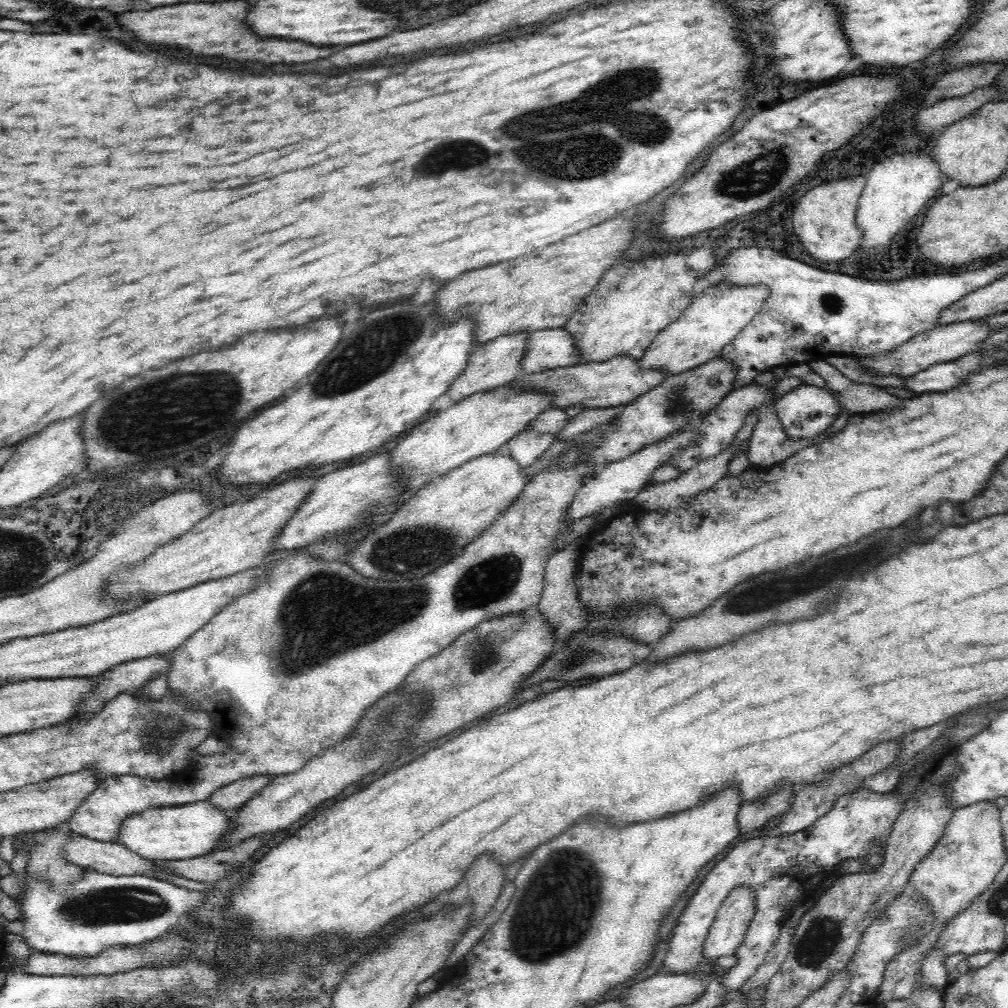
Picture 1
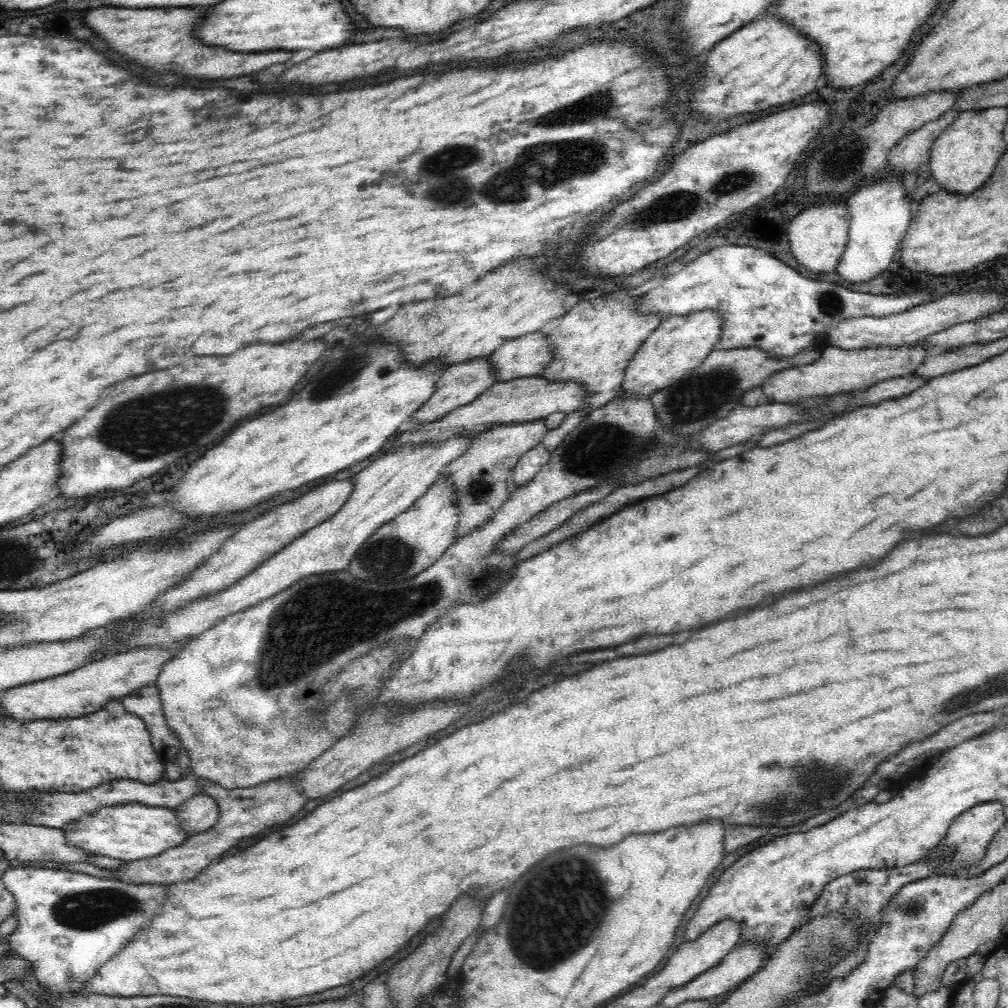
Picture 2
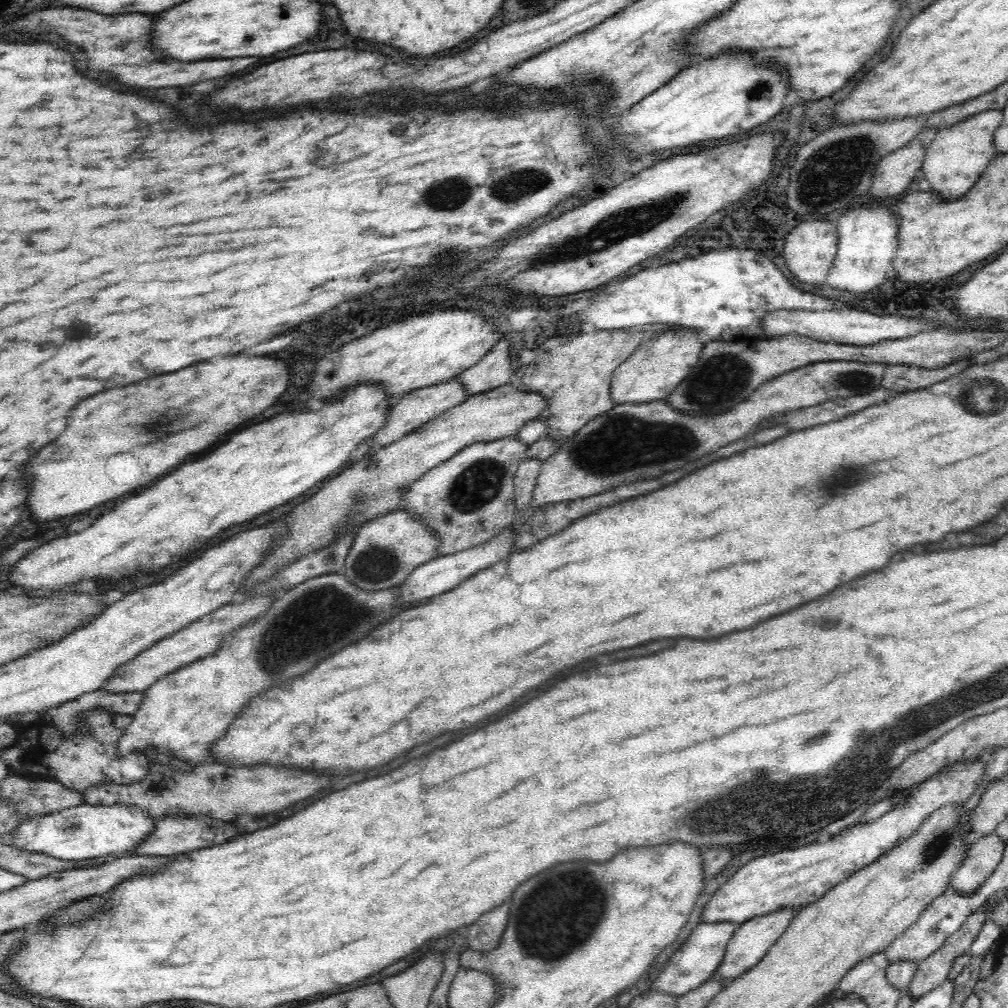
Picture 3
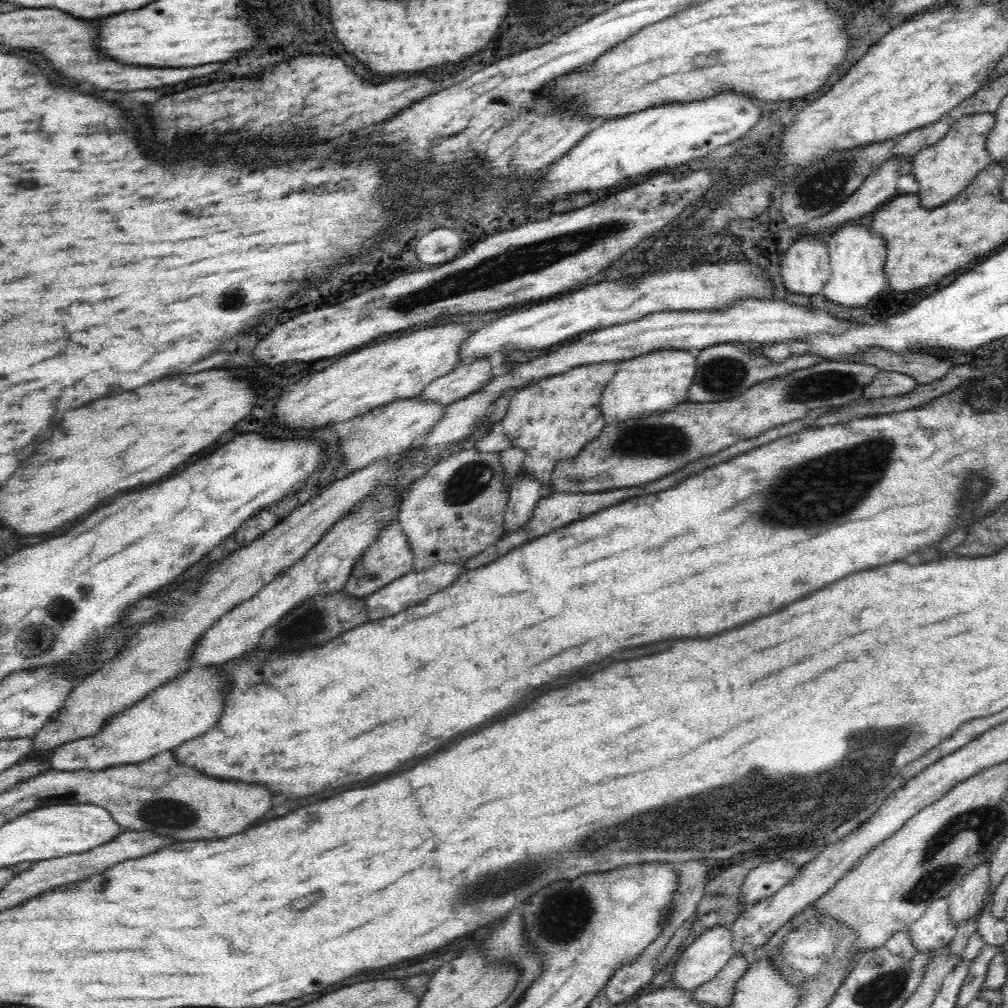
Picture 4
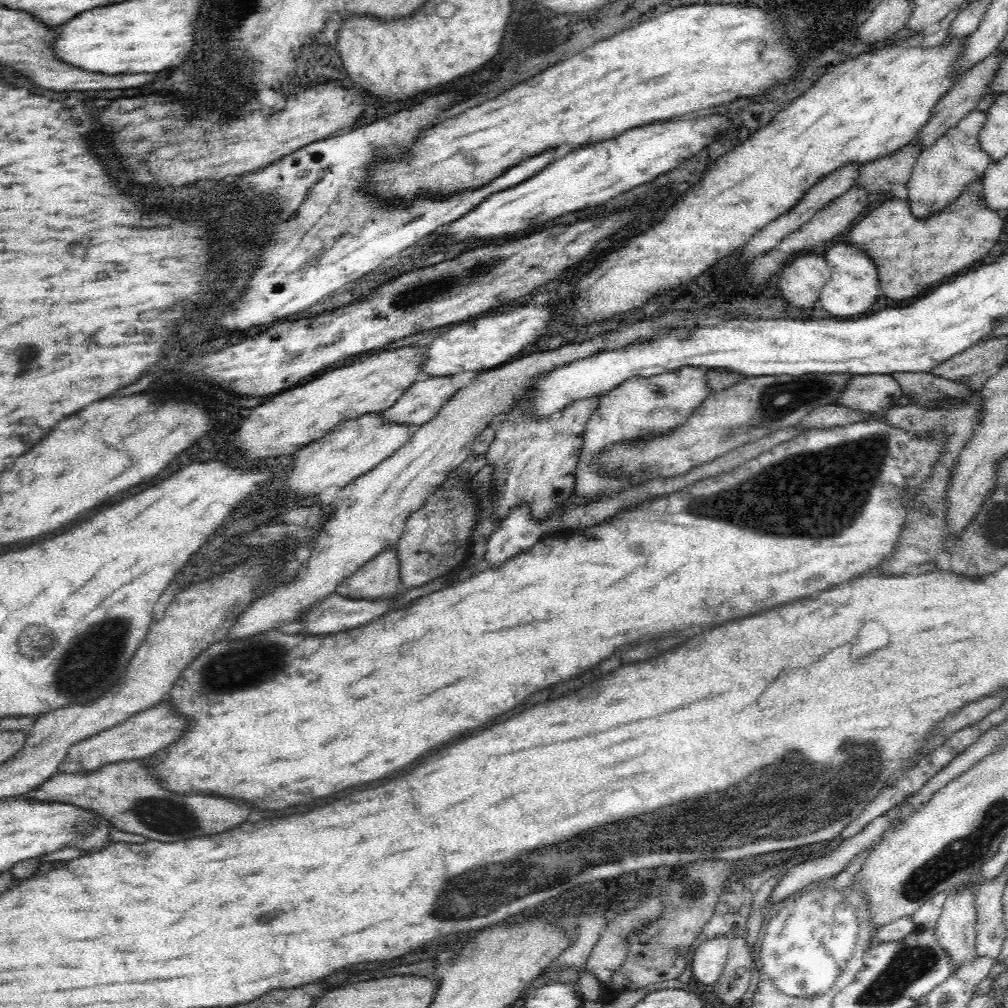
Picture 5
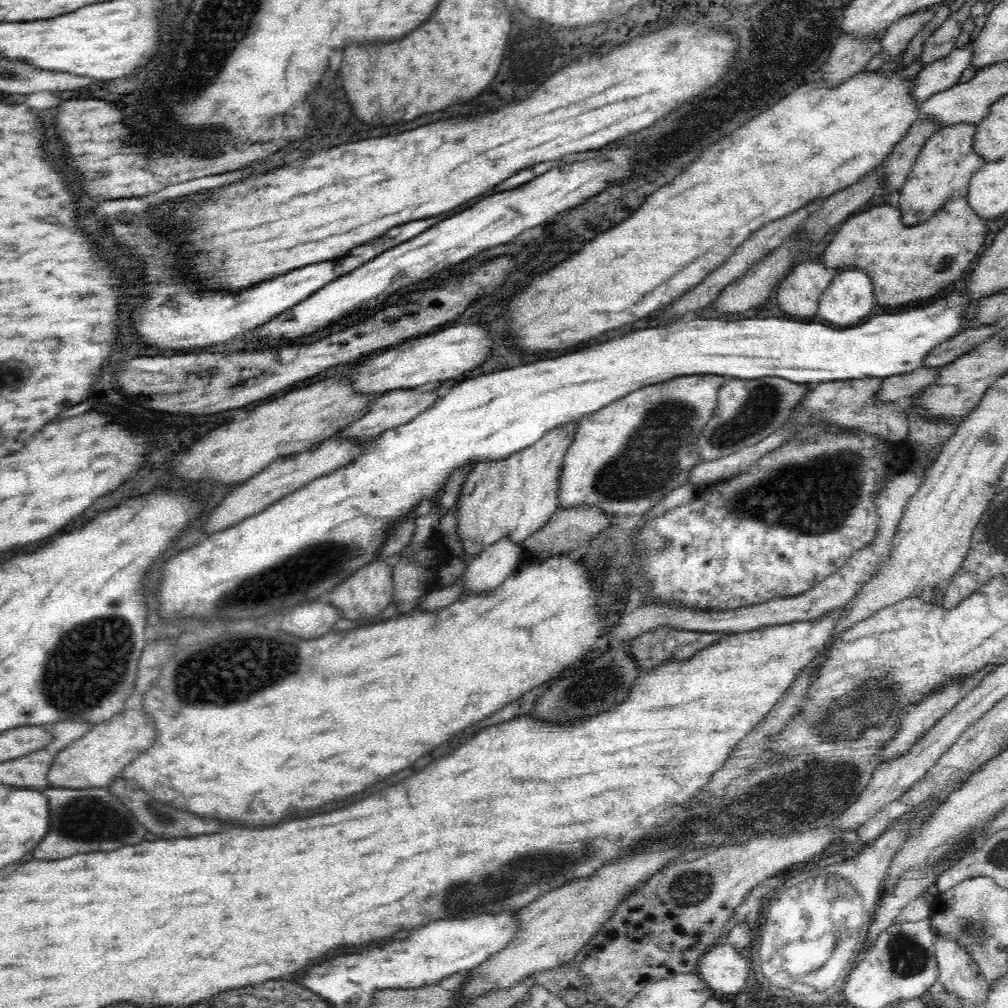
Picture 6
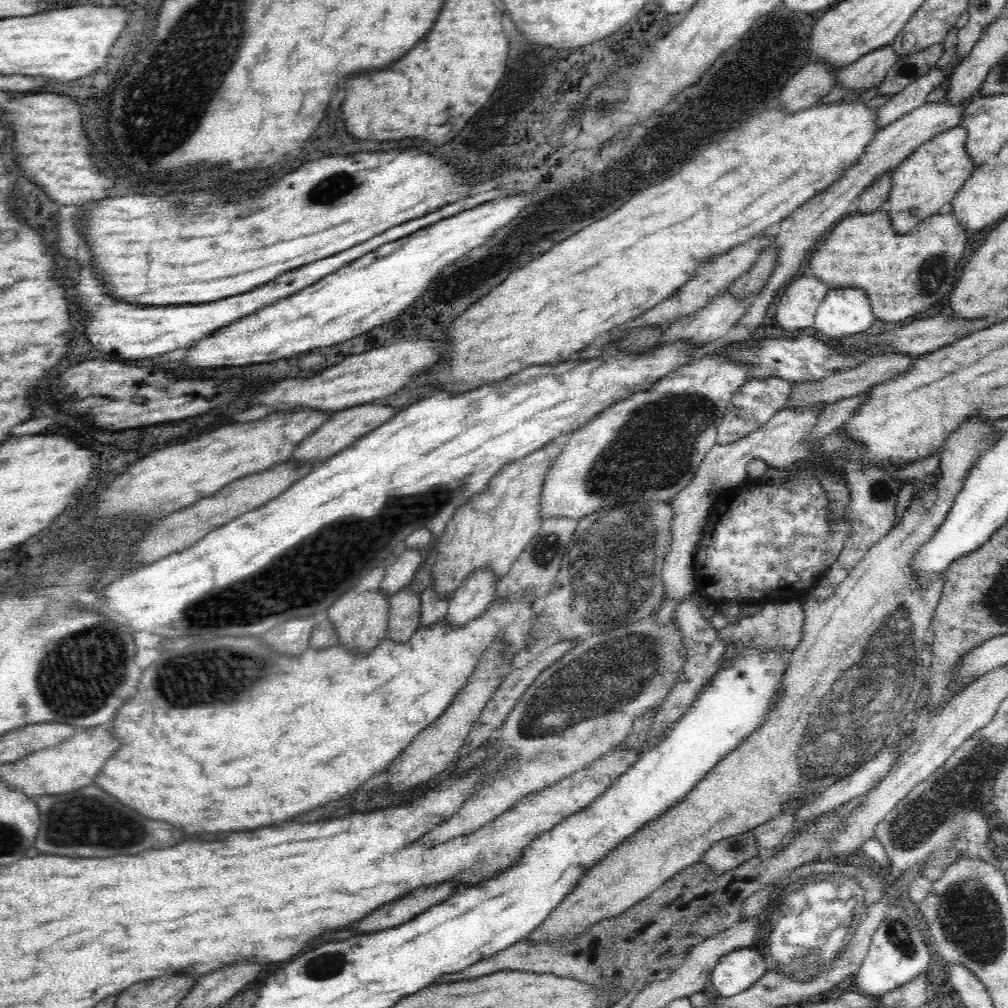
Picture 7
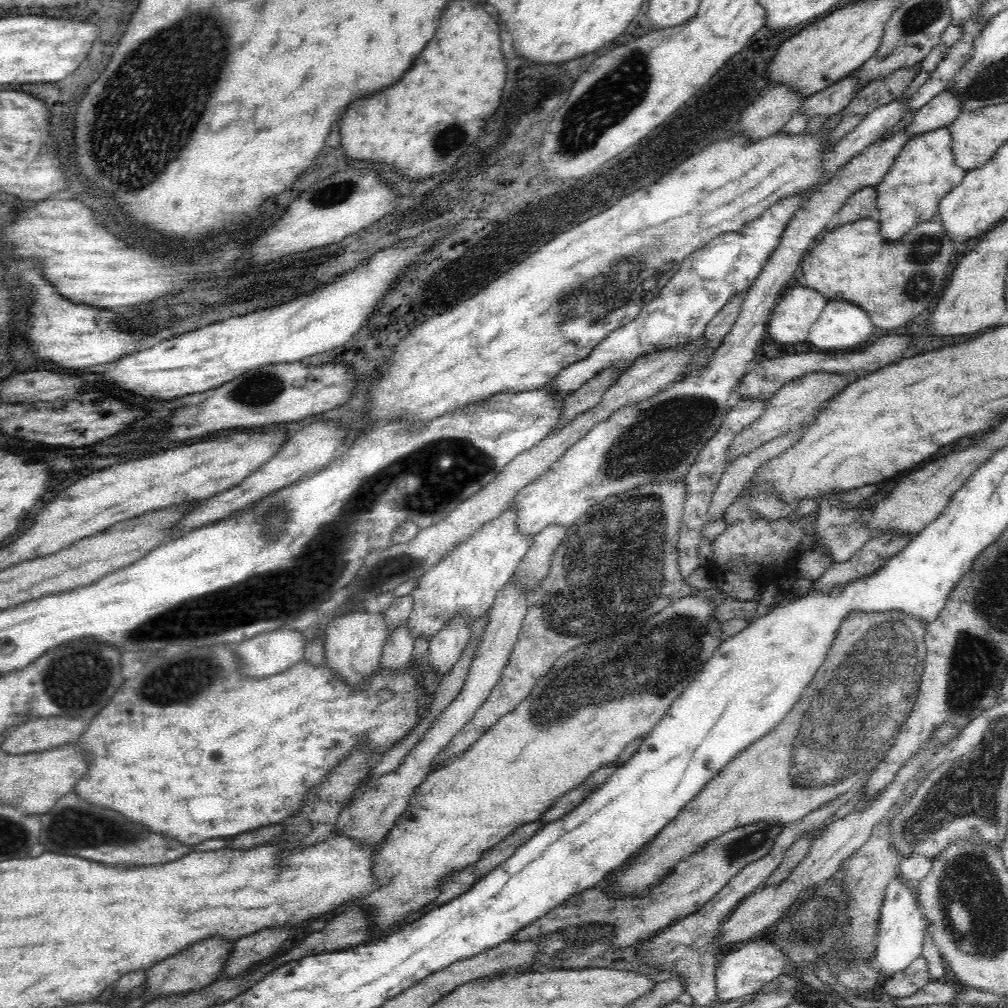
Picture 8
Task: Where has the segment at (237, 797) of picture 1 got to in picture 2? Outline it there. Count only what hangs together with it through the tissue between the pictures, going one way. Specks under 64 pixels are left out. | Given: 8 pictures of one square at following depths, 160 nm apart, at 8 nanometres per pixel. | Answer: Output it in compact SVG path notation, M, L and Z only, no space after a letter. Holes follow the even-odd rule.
M202 793L184 801L174 811L175 816L183 822L183 828L195 836L215 826L219 817L219 804L215 798Z

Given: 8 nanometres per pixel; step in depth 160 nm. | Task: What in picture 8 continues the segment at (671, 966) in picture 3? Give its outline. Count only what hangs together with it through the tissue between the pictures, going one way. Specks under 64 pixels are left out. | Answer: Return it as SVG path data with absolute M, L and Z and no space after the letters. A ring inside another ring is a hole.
M750 942L740 948L732 948L730 952L726 952L719 958L715 967L717 998L726 1003L734 998L752 994L780 976L788 964L790 960L774 944L768 944L768 942Z

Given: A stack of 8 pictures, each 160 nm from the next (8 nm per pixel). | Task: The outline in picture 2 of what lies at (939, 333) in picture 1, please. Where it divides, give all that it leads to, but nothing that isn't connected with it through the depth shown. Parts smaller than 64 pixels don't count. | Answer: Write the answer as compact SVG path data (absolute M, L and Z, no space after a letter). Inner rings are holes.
M922 341L917 345L913 343L902 346L872 346L860 350L842 350L828 346L823 349L821 357L816 359L814 364L808 363L776 372L763 381L761 388L770 403L780 404L788 404L798 398L822 396L822 394L865 391L890 378L913 374L926 357L934 353L938 352L931 346L925 346Z

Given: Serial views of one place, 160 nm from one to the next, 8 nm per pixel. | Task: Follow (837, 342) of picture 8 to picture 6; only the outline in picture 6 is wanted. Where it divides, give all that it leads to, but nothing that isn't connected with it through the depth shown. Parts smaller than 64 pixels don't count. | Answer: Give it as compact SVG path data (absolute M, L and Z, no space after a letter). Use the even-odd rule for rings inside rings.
M848 266L846 270L840 270L833 277L828 289L824 290L819 298L817 313L830 326L856 326L862 322L858 318L866 318L870 310L876 306L876 298L872 294L872 282L868 282L868 274L854 274L850 272L850 268L858 270L857 266Z

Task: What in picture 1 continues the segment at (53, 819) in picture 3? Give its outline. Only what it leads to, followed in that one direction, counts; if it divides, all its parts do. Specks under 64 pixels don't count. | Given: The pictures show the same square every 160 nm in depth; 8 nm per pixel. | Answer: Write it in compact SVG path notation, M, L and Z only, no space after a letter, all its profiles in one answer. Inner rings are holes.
M209 800L179 807L156 807L128 817L122 822L116 842L146 860L184 860L216 852L223 838L235 826L235 810L216 809Z

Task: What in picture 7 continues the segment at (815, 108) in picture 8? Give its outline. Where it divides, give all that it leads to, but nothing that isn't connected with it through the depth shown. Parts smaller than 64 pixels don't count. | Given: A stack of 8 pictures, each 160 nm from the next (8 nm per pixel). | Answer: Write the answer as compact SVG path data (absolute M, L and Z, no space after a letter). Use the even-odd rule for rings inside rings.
M893 43L864 54L859 60L844 67L837 76L837 85L848 90L865 90L881 83L887 72L898 62Z

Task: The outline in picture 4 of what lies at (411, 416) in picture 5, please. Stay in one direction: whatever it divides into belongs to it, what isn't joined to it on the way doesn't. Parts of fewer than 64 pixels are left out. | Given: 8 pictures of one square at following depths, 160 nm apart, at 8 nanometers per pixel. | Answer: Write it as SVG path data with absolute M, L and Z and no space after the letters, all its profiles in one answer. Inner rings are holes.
M484 356L468 366L456 367L452 372L434 379L425 386L421 398L448 405L486 386L496 371L497 362Z

